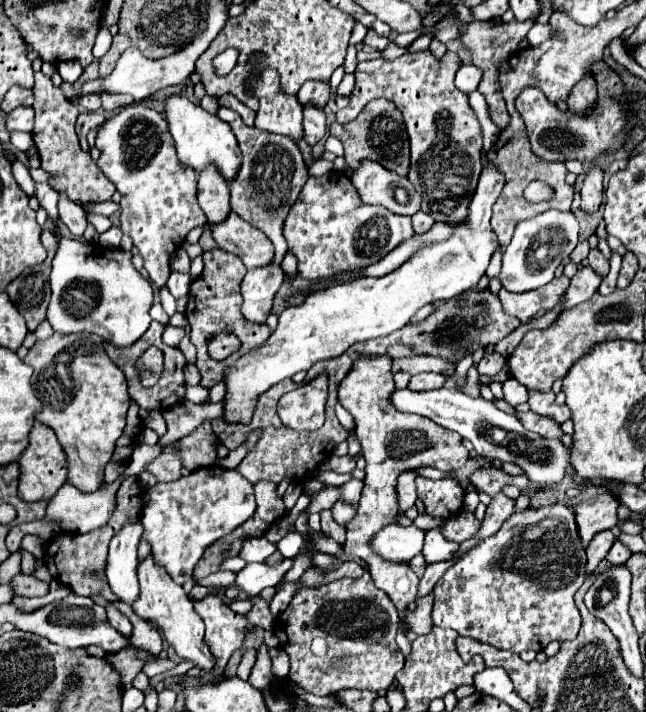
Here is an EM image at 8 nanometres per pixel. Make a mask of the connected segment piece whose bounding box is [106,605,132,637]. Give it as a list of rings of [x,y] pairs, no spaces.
[[[108,605],[106,611],[108,611],[108,621],[110,621],[110,625],[112,625],[116,631],[120,631],[124,637],[130,637],[130,635],[132,635],[132,623],[130,623],[116,607],[112,607],[112,605]]]

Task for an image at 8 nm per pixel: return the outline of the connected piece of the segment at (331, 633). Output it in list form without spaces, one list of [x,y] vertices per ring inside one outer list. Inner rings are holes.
[[[368,573],[358,579],[340,579],[316,589],[304,587],[290,601],[288,609],[276,617],[274,633],[280,639],[282,649],[290,655],[290,679],[302,689],[314,695],[334,695],[340,689],[370,689],[380,691],[388,689],[394,675],[404,667],[404,655],[396,645],[398,629],[398,609],[390,603],[390,597],[374,587],[374,581]],[[314,639],[322,639],[320,647],[314,649]]]

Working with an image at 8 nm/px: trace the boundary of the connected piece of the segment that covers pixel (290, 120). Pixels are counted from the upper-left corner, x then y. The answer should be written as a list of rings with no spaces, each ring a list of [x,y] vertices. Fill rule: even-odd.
[[[262,71],[258,77],[250,79],[250,89],[260,99],[256,113],[258,129],[290,135],[292,139],[302,137],[302,105],[298,105],[296,95],[282,91],[278,71]]]

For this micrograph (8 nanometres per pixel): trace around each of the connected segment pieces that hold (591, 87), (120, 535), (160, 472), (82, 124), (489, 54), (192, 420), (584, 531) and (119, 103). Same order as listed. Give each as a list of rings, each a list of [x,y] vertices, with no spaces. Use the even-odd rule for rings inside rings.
[[[592,73],[584,75],[570,91],[570,97],[568,97],[568,111],[570,113],[590,113],[594,107],[596,107],[596,101],[598,99],[598,93],[596,93],[596,81],[592,77]]]
[[[124,525],[110,541],[106,579],[112,593],[126,605],[132,605],[138,599],[138,577],[136,577],[136,547],[142,535],[142,525]]]
[[[164,447],[162,455],[148,467],[148,471],[158,479],[158,481],[174,481],[174,479],[180,479],[180,469],[182,469],[182,463],[180,459],[176,457],[176,453],[172,451],[172,447]]]
[[[84,111],[84,113],[78,115],[78,121],[76,121],[76,133],[78,133],[80,145],[82,145],[84,151],[88,151],[88,143],[86,143],[88,131],[94,129],[94,127],[98,127],[98,125],[102,125],[104,119],[106,119],[104,115],[100,115],[100,113],[88,113],[88,111]]]
[[[472,21],[472,23],[458,23],[460,25],[460,41],[462,45],[470,51],[472,55],[472,63],[482,69],[484,77],[478,85],[478,91],[486,97],[488,109],[490,109],[490,117],[492,121],[504,129],[506,123],[510,123],[510,113],[506,111],[506,103],[502,99],[502,91],[500,91],[500,81],[498,81],[498,63],[502,63],[508,55],[512,55],[518,49],[518,43],[522,37],[526,37],[526,31],[532,29],[532,23],[520,23],[520,21],[510,21],[510,23],[500,23],[500,25],[490,25],[488,21]]]
[[[180,401],[174,407],[166,409],[162,415],[168,425],[168,433],[164,437],[160,437],[158,443],[168,445],[168,443],[174,443],[174,441],[186,437],[188,433],[192,433],[194,427],[198,427],[202,421],[212,421],[216,417],[222,417],[224,401],[222,403],[206,403],[206,405]]]
[[[608,491],[574,507],[578,533],[584,545],[588,545],[598,531],[612,529],[618,523],[618,507],[618,499],[614,499],[614,495],[610,495]]]
[[[102,93],[100,95],[103,109],[113,111],[117,108],[132,104],[135,100],[130,95]]]

